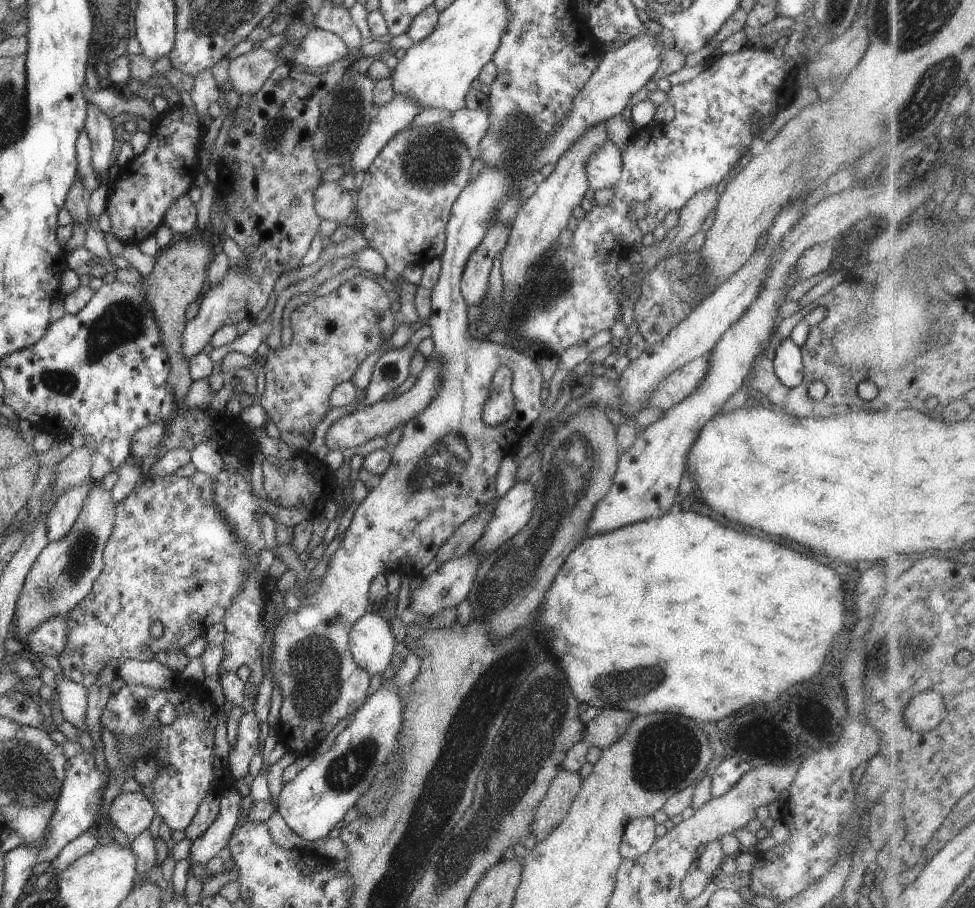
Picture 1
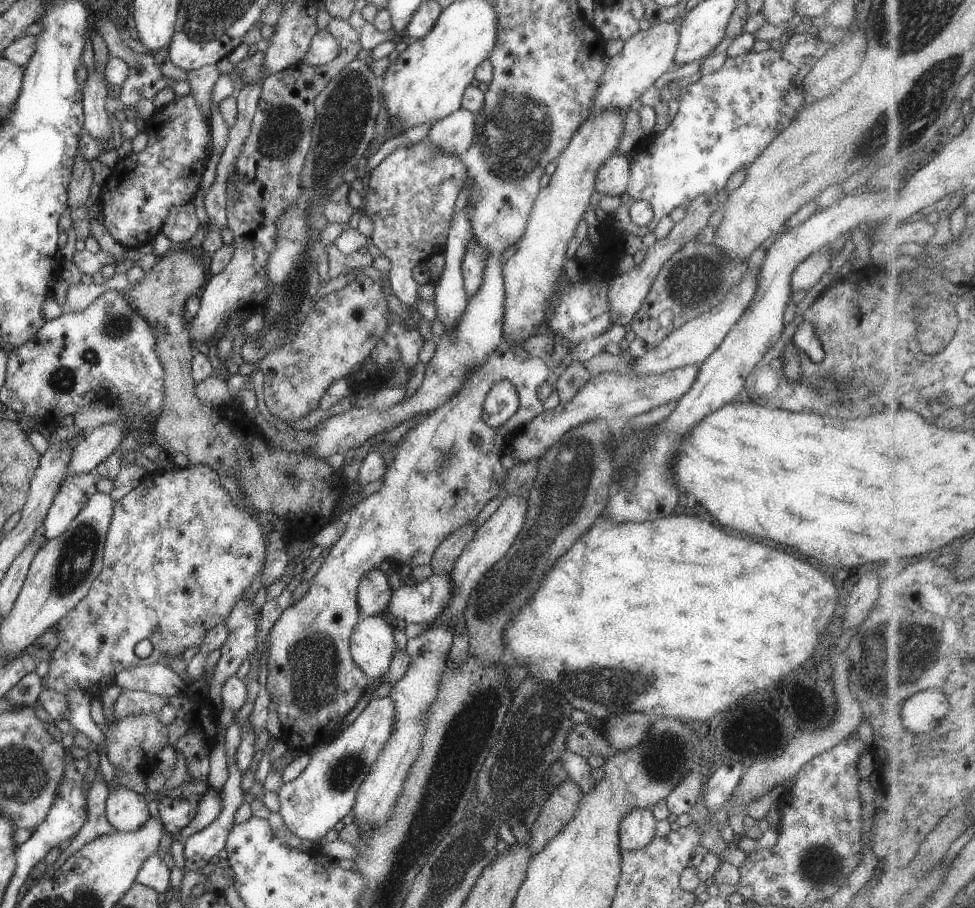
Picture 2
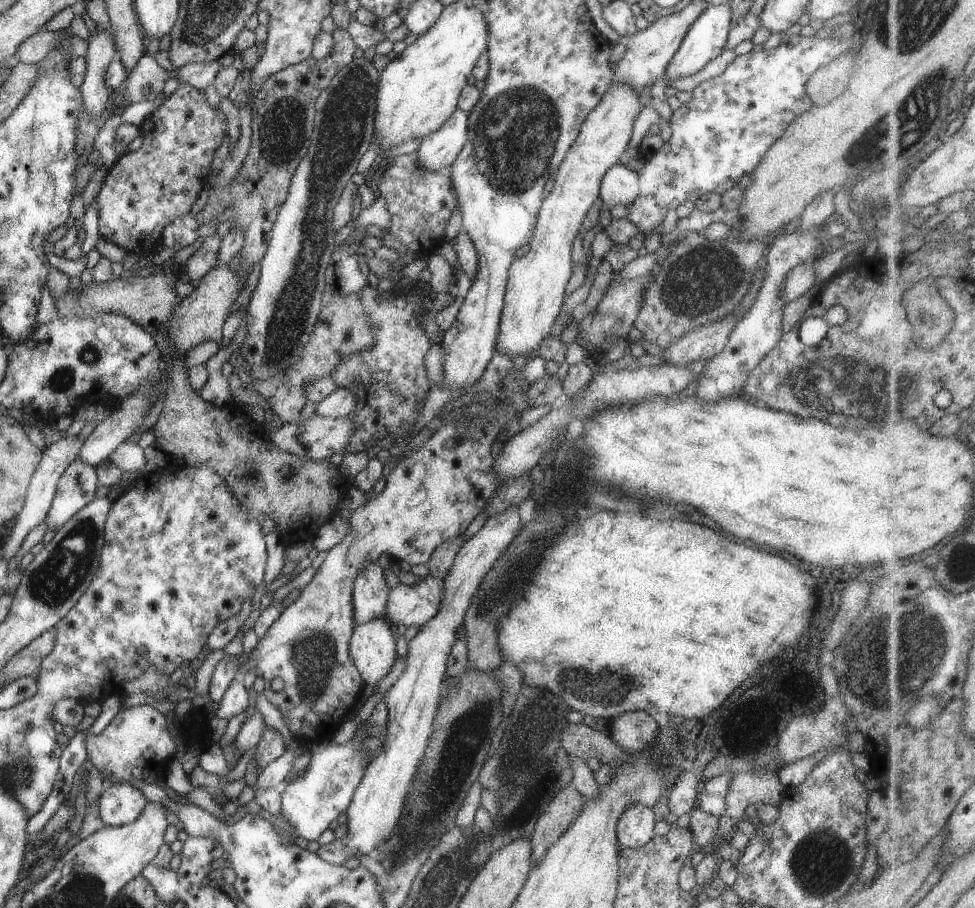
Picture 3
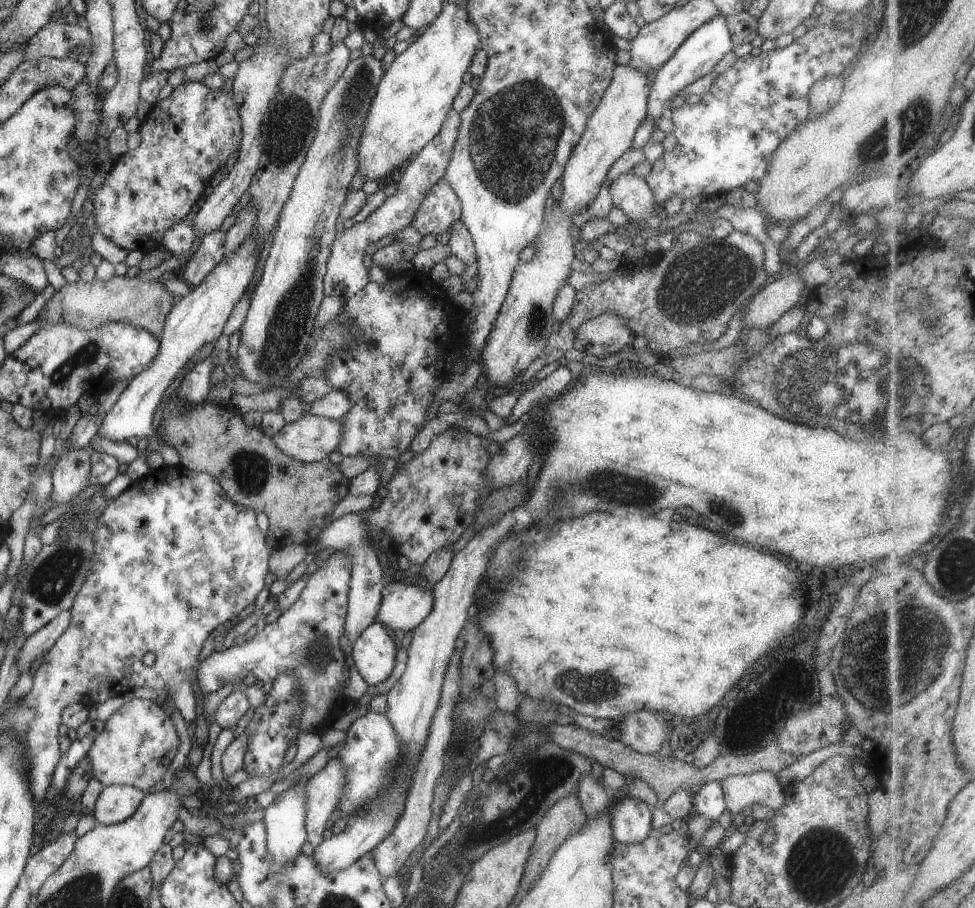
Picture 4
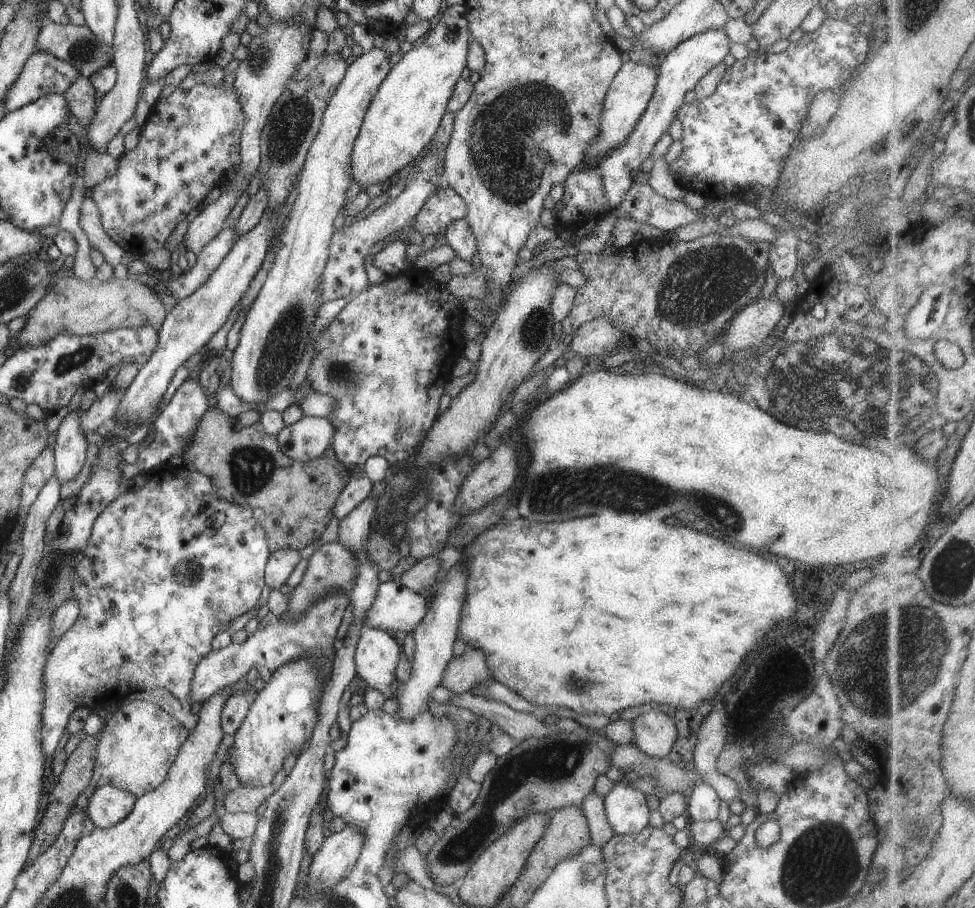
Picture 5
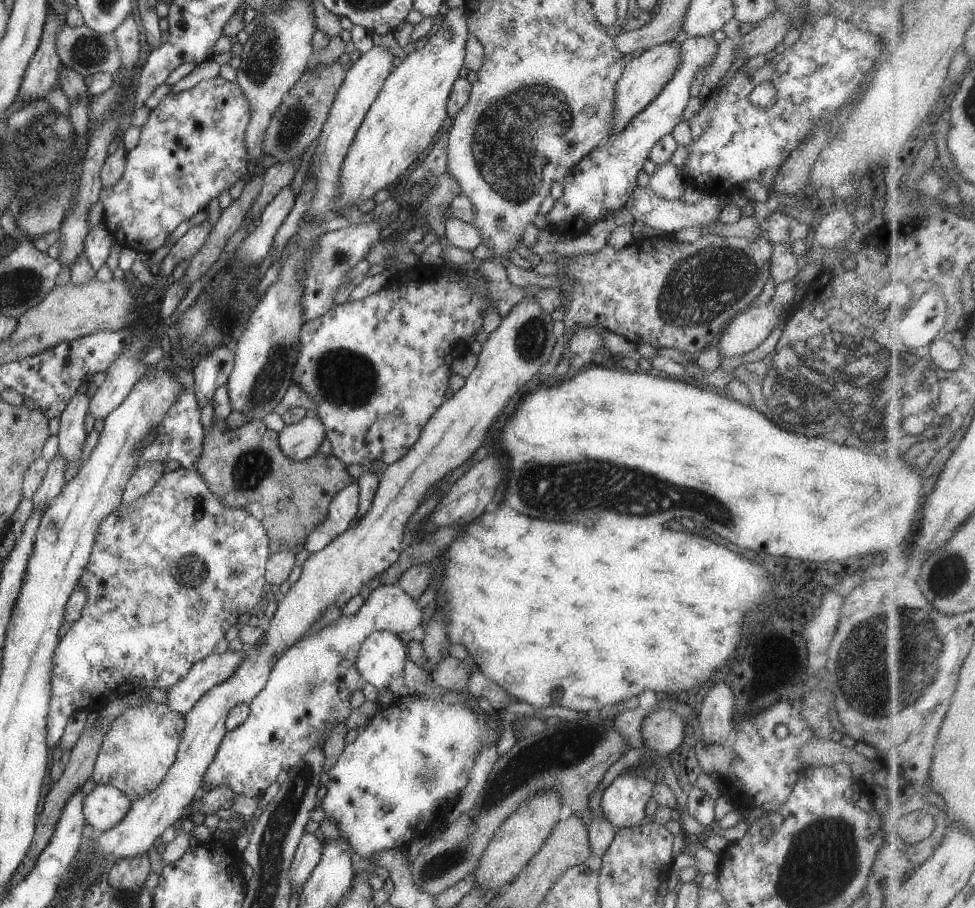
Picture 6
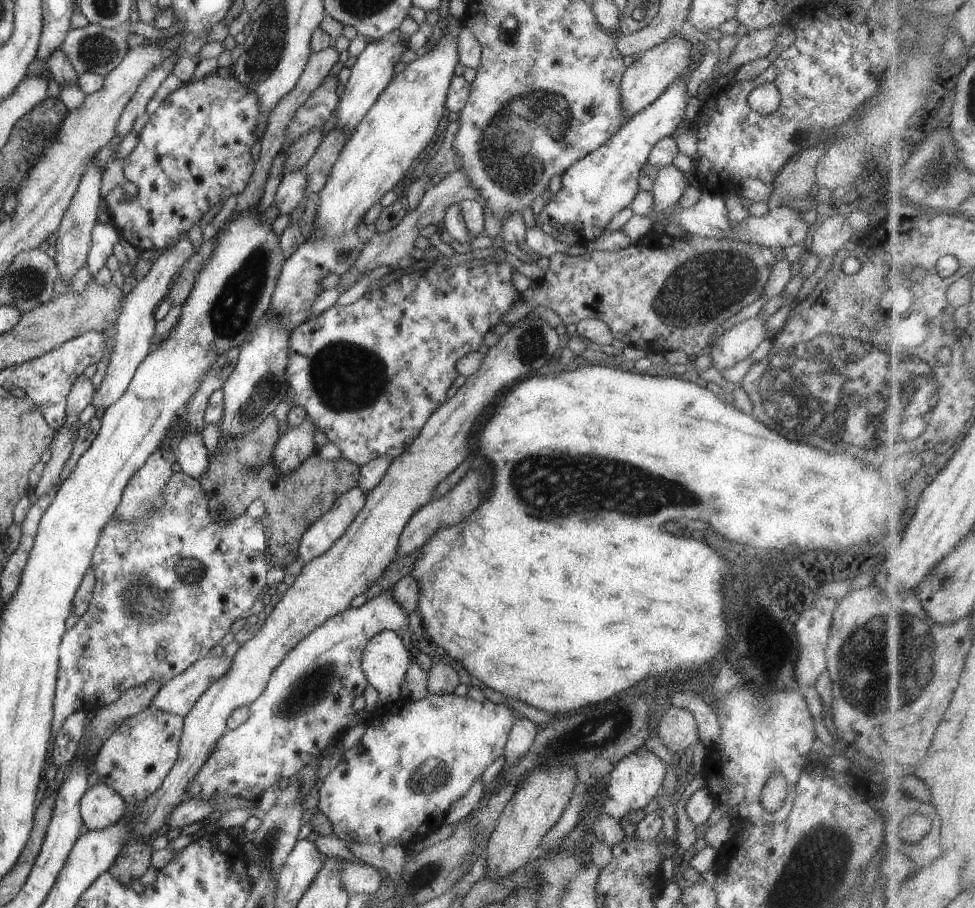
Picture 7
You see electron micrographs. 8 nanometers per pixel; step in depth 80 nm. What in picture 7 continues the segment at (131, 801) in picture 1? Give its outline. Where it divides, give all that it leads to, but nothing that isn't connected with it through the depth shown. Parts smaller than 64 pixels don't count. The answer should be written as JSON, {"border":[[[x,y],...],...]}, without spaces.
{"border":[[[99,782],[81,795],[79,812],[83,829],[97,829],[108,827],[122,817],[127,806],[124,798],[105,783]]]}

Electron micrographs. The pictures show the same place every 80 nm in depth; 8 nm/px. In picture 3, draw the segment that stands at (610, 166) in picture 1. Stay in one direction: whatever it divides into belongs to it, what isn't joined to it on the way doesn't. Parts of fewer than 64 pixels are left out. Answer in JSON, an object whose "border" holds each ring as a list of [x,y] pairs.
{"border":[[[617,162],[603,175],[598,197],[602,201],[603,206],[607,208],[613,205],[630,207],[638,194],[638,188],[636,172]]]}

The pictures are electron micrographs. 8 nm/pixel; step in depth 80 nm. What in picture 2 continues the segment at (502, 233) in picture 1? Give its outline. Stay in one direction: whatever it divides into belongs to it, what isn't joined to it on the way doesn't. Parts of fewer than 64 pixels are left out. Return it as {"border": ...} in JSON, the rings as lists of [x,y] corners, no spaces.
{"border":[[[471,239],[465,245],[460,273],[463,279],[464,291],[472,295],[476,288],[479,288],[483,276],[484,258],[487,256],[486,251],[479,243]]]}

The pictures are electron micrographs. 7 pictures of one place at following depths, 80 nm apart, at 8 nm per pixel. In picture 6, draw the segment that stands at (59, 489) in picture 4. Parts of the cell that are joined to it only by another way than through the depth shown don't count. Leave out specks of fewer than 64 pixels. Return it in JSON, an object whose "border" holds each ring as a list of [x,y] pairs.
{"border":[[[75,393],[60,414],[60,423],[55,434],[58,436],[58,453],[64,460],[64,470],[75,458],[79,448],[86,448],[83,444],[86,435],[83,429],[83,418],[89,401],[85,393]]]}

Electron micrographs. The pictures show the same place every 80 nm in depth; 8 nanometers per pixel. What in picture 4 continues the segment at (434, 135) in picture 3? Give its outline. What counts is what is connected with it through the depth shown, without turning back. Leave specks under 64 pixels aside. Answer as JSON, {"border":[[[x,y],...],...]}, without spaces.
{"border":[[[451,109],[447,112],[439,132],[409,159],[394,198],[383,201],[383,204],[380,204],[361,222],[353,223],[351,227],[335,233],[332,247],[326,260],[326,271],[322,276],[323,294],[330,297],[341,296],[341,298],[348,299],[367,284],[368,271],[363,266],[363,260],[361,259],[365,253],[365,247],[371,242],[377,242],[379,238],[387,234],[398,235],[405,226],[410,224],[417,204],[424,197],[426,191],[431,189],[436,181],[443,176],[444,168],[455,140],[459,119],[457,111]]]}

